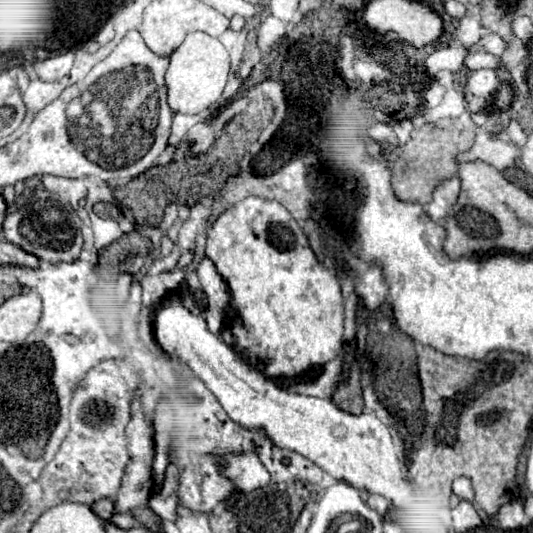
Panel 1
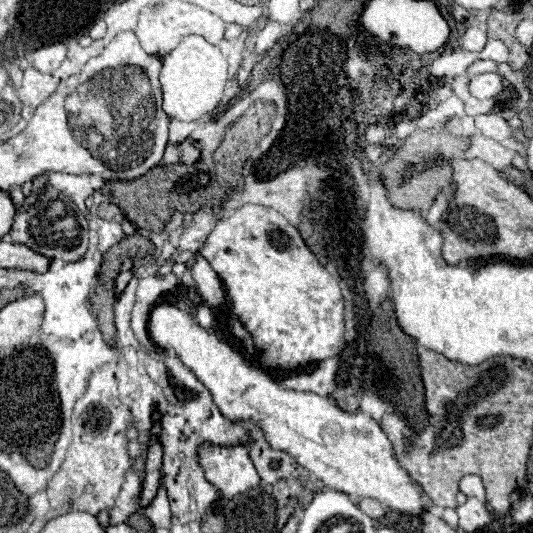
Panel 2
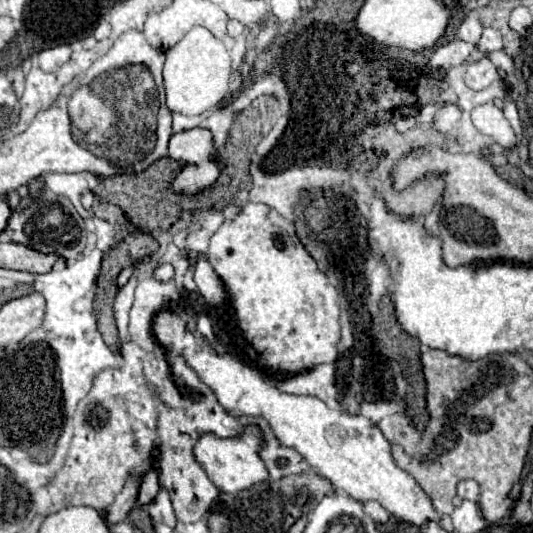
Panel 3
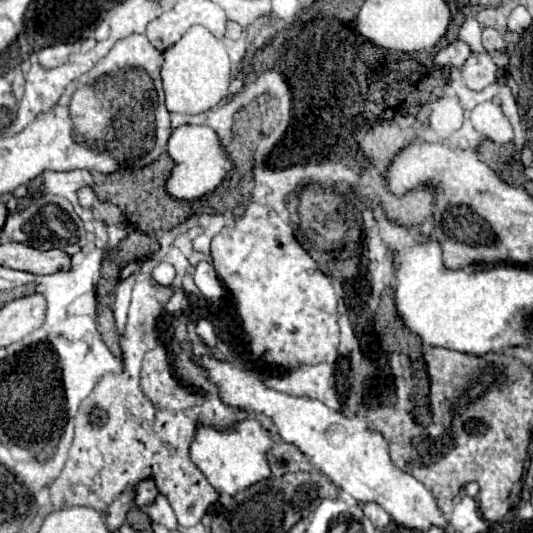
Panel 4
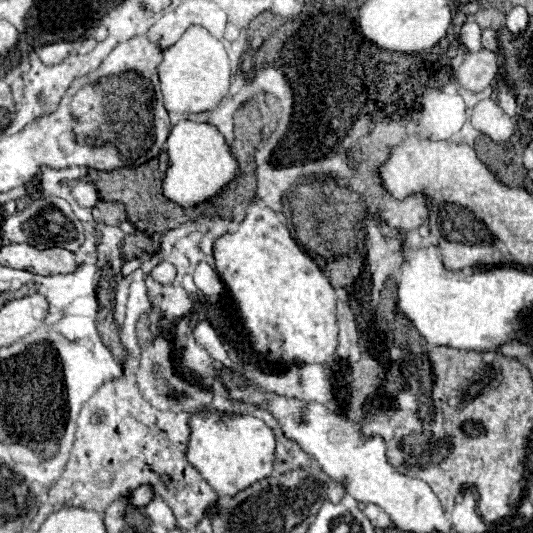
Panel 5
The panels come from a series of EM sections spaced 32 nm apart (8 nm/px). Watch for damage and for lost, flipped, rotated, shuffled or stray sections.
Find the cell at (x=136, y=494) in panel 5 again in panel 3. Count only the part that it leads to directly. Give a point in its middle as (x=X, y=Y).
(x=150, y=484)

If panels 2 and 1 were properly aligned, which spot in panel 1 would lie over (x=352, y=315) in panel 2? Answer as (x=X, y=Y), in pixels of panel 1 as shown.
(x=350, y=317)

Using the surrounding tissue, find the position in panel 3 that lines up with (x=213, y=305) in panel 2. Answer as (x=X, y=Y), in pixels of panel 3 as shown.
(x=213, y=309)

